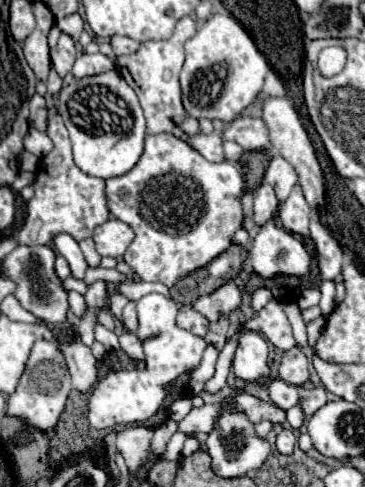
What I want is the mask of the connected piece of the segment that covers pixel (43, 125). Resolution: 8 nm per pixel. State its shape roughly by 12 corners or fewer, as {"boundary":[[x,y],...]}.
{"boundary":[[43,95],[29,101],[31,125],[47,129],[47,103]]}

